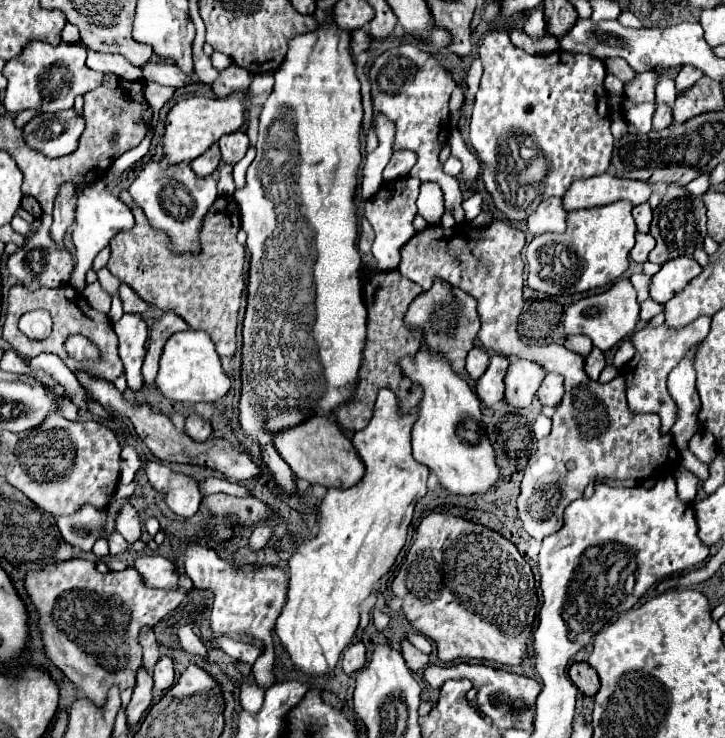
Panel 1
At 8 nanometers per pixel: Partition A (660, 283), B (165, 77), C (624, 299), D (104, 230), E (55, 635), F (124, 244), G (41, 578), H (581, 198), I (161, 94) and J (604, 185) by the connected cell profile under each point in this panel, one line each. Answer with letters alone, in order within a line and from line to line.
A
B
C
D
E G
F
H J
I

